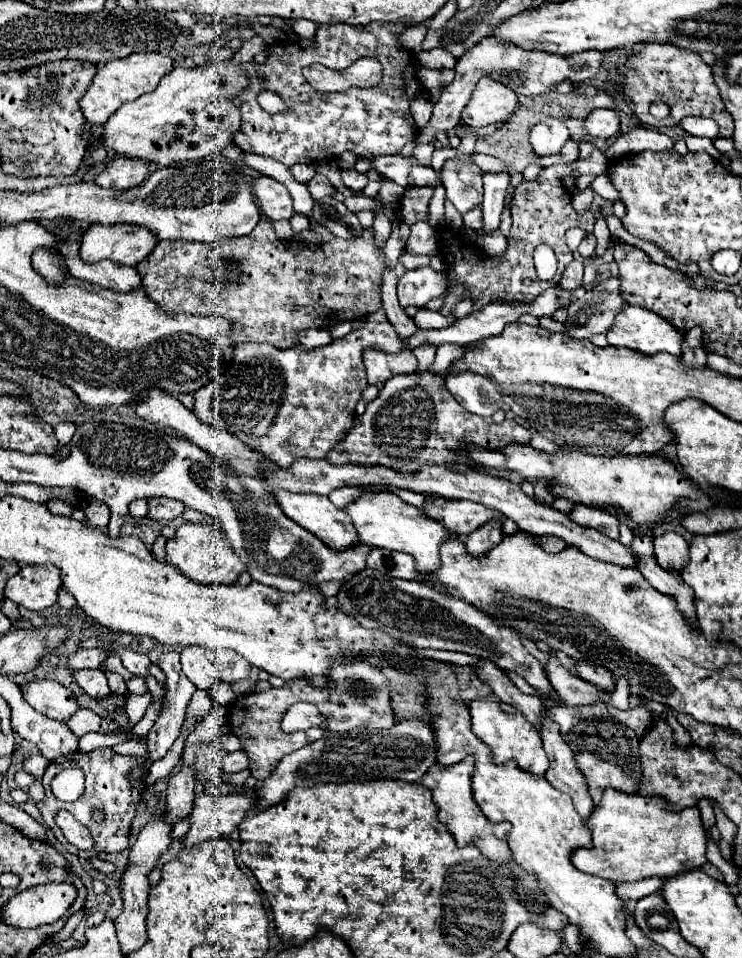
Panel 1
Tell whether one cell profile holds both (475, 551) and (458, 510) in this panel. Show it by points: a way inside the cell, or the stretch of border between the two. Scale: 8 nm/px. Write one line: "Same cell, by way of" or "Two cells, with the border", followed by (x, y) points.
Two cells, with the border (464, 539), (465, 536), (470, 535), (472, 531), (476, 531), (478, 527), (484, 526), (486, 523), (501, 522)

